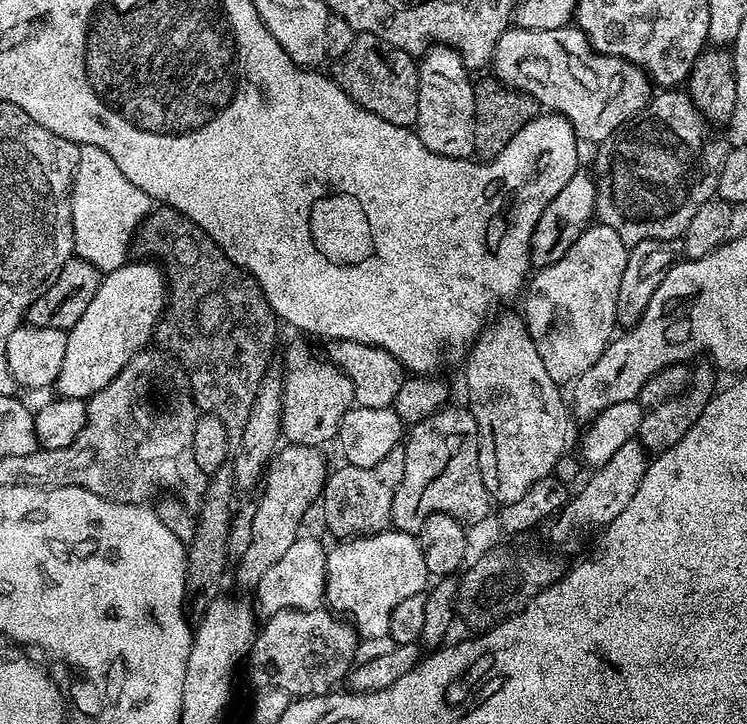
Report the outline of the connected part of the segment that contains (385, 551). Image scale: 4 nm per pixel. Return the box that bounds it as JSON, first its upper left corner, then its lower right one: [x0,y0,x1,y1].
[324,530,430,638]

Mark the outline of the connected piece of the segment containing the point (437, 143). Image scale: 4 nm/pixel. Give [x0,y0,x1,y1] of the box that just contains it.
[414,47,476,159]

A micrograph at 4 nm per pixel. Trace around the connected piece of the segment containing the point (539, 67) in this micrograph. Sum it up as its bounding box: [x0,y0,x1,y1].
[490,26,650,146]

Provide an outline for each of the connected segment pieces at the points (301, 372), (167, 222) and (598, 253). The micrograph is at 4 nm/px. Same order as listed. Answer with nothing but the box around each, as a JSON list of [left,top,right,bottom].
[[280,358,356,448],[134,206,277,442],[522,222,629,385]]

